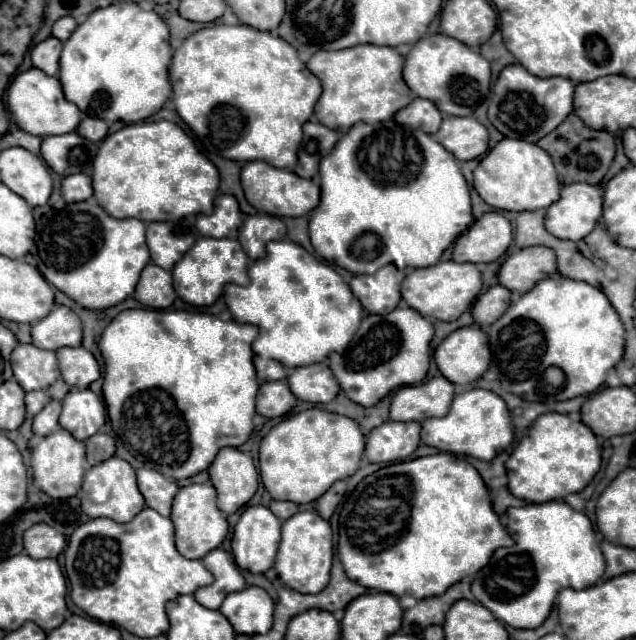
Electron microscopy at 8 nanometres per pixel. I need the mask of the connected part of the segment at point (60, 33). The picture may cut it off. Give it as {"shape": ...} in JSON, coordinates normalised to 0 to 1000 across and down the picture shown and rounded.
{"shape":[[[97,27],[97,30],[91,30],[88,36],[85,36],[85,42],[82,42],[82,55],[88,58],[88,61],[94,61],[94,64],[104,64],[110,55],[113,55],[113,48],[119,45],[119,33],[113,30],[113,27]]]}

